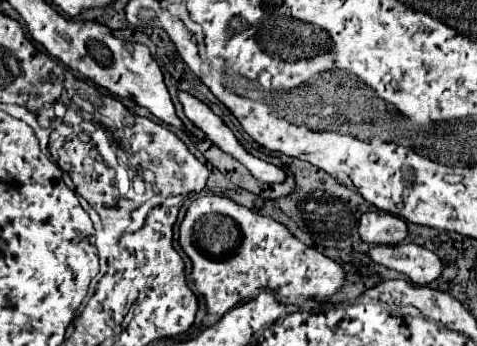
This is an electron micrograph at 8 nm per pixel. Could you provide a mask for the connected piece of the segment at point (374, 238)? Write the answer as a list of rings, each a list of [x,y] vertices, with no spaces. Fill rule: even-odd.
[[[385,211],[363,213],[359,221],[359,235],[369,245],[395,245],[407,237],[407,223]]]

